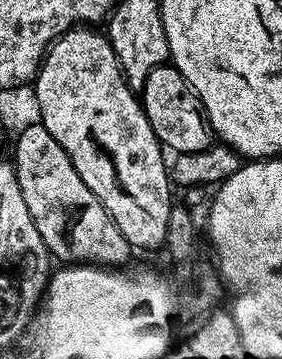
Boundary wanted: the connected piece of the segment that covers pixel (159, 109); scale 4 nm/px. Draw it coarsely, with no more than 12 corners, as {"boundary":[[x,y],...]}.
{"boundary":[[171,63],[144,80],[154,134],[173,153],[214,142],[200,95]]}

